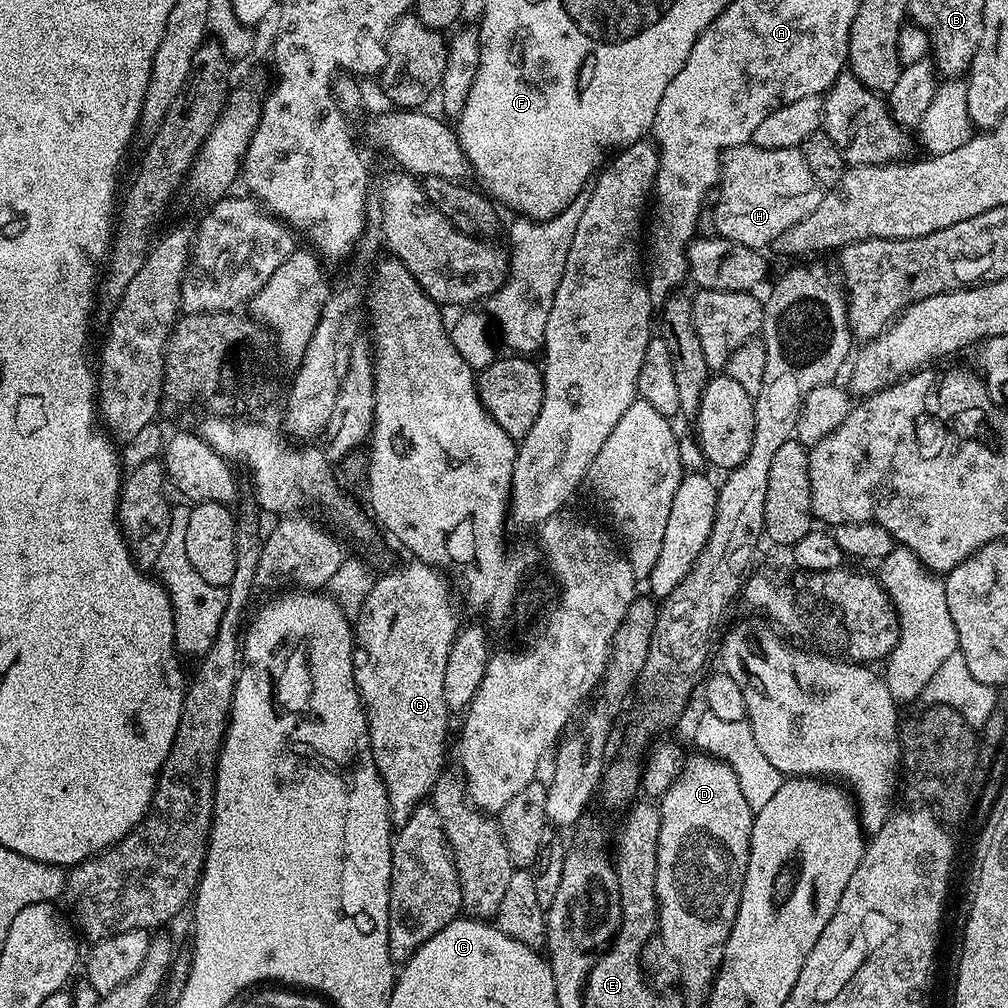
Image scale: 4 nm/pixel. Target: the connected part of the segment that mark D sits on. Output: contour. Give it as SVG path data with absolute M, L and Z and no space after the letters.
M703 754L689 755L673 784L659 797L660 825L658 826L658 854L656 855L656 918L658 938L650 944L666 963L672 964L680 979L679 991L689 1005L701 1003L707 997L720 963L724 960L726 942L738 914L746 866L750 854L750 834L754 810L746 802L738 787L738 778L722 760Z

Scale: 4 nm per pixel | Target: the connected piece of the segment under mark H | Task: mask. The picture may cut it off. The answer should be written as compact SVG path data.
M751 142L730 148L722 156L722 171L716 196L716 209L712 212L712 224L715 235L725 236L730 242L742 242L742 246L750 246L757 250L775 245L776 240L794 222L802 222L822 202L825 189L810 174L810 166L806 166L806 158L800 148L786 150L762 150Z

